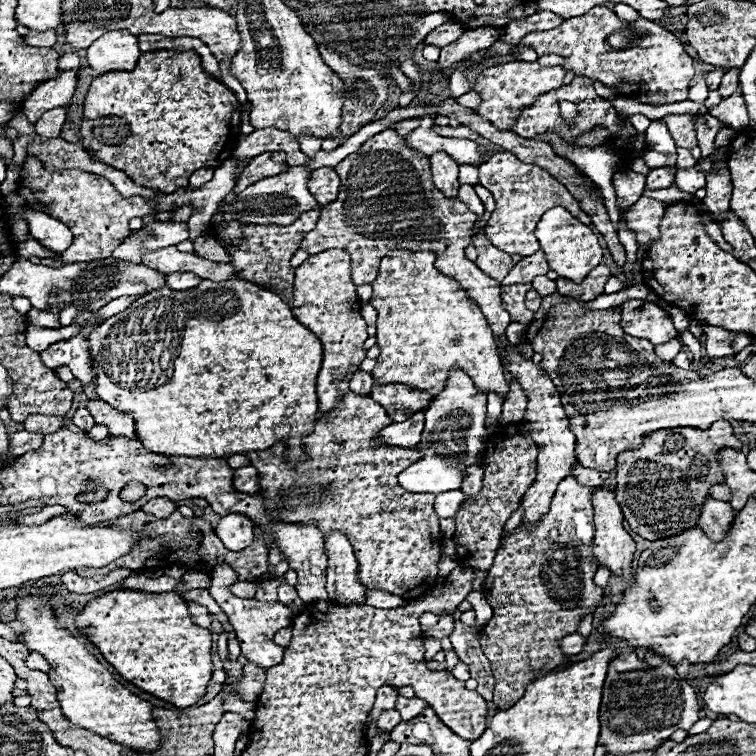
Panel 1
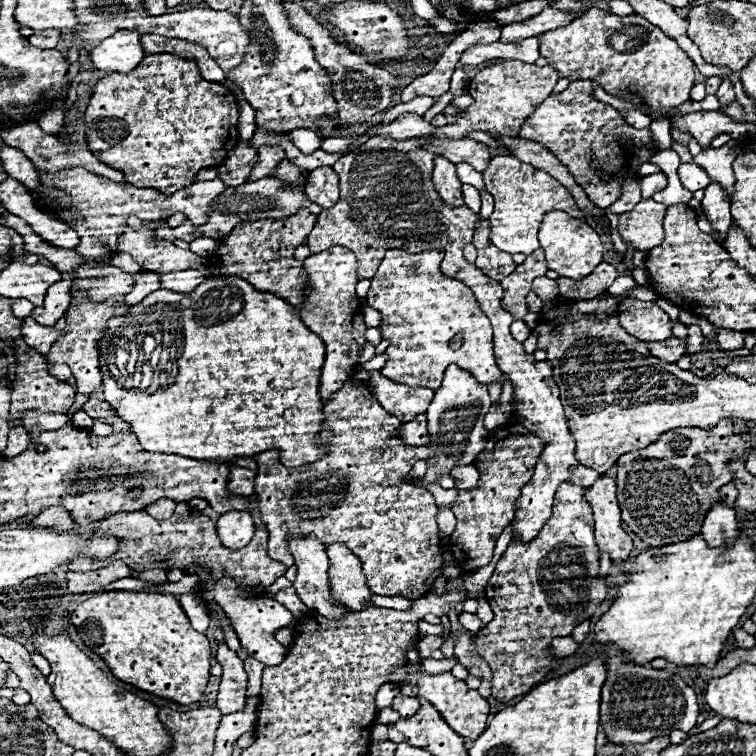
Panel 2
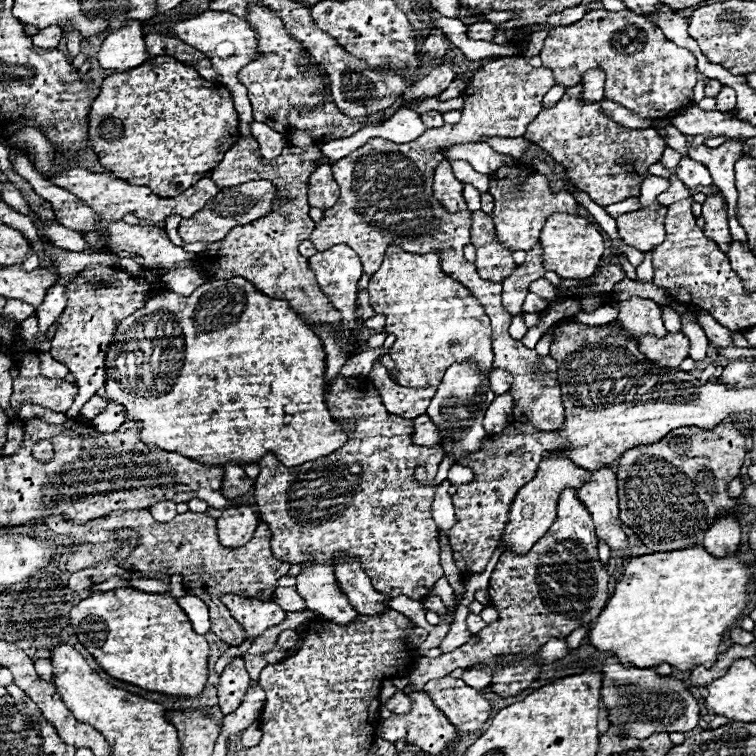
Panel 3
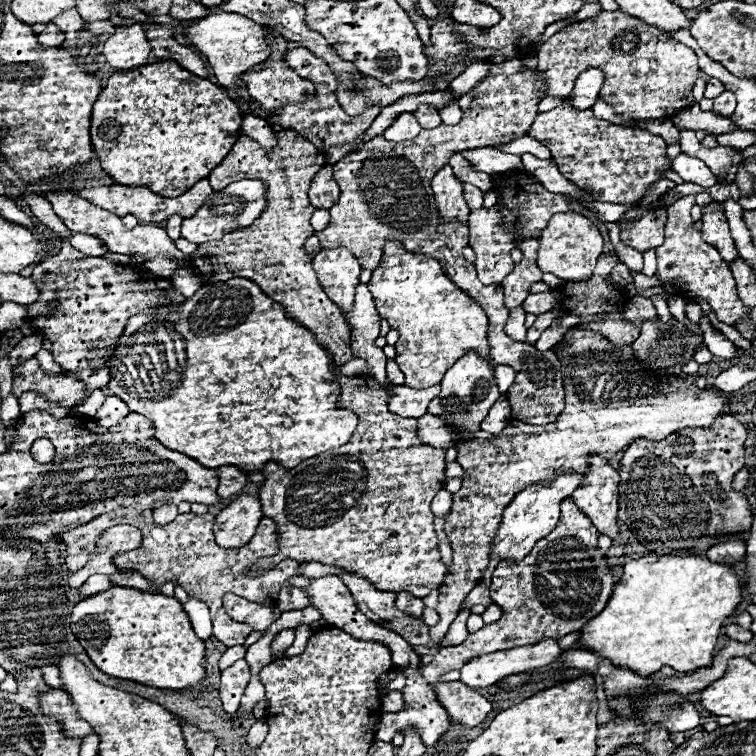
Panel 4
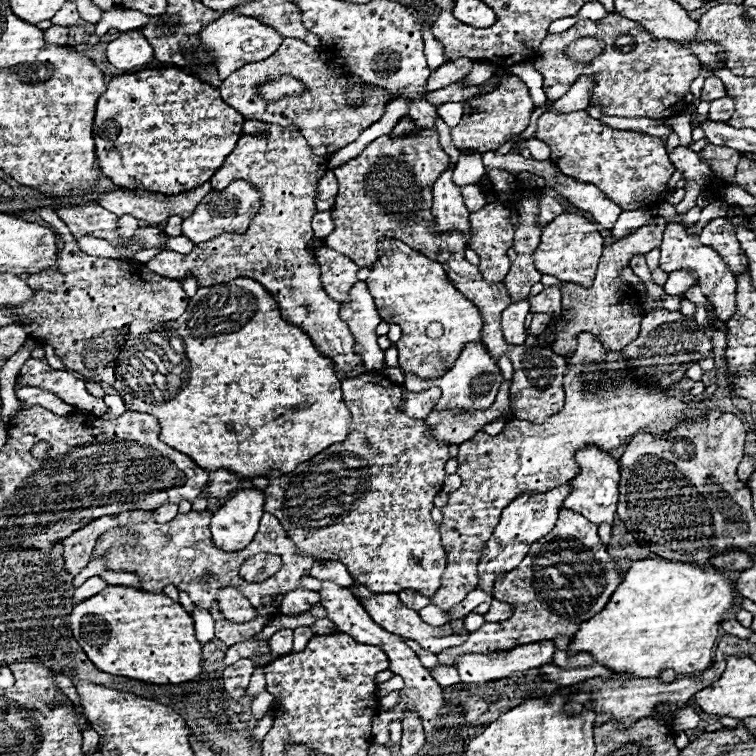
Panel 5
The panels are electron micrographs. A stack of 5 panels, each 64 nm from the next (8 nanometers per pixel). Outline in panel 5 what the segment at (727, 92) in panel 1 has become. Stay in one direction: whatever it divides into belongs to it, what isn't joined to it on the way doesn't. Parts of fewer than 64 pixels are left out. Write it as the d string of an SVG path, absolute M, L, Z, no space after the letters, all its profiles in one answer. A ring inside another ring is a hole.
M724 96L724 98L714 100L714 102L710 104L710 114L708 114L708 118L714 120L714 122L726 122L726 120L732 116L732 112L734 112L734 100L728 98L728 96Z

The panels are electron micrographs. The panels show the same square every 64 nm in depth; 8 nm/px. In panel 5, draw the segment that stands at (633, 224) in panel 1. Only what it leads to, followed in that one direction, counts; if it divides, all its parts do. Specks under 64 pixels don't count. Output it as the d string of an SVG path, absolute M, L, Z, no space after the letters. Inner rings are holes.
M654 216L646 226L638 228L630 236L626 236L620 242L614 242L604 248L604 254L600 258L598 270L596 270L596 280L592 288L582 288L576 284L562 284L562 312L560 318L566 320L566 326L556 332L552 344L548 346L552 352L564 358L572 358L576 350L576 338L582 332L594 334L606 352L620 352L626 344L636 340L640 332L640 322L644 318L644 310L640 308L638 302L626 302L630 296L636 294L632 286L628 286L620 274L624 268L628 268L630 258L636 254L646 254L652 248L662 244L662 232L666 228L666 220L662 216Z

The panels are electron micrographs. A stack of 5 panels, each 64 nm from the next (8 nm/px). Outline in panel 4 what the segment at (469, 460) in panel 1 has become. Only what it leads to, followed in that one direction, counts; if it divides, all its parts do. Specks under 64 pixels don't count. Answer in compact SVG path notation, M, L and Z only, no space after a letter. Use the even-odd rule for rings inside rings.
M466 352L442 378L440 382L442 392L436 400L432 400L428 412L436 414L444 420L448 420L454 428L460 428L460 432L466 434L466 440L474 438L474 434L480 430L480 422L492 408L492 404L500 398L498 384L494 378L494 366L478 356L476 352Z

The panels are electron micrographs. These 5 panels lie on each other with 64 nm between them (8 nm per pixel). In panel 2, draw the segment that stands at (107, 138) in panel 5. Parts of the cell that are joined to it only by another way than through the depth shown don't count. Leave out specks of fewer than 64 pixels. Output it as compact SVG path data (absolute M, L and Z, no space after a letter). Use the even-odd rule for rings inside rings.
M152 54L128 74L102 78L94 88L84 120L88 148L102 164L120 170L126 182L136 188L156 188L166 196L194 184L202 168L220 166L226 152L238 144L236 96L222 84L204 80L194 60L184 60L174 54Z

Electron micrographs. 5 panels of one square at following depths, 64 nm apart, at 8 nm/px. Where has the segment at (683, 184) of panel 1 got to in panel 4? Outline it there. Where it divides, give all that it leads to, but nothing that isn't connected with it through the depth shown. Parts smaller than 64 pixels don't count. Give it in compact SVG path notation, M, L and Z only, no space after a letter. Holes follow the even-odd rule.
M680 152L672 160L672 168L676 174L680 174L684 178L684 182L692 182L692 184L698 184L702 188L710 188L718 182L718 178L710 172L710 168L702 160L686 156L684 152Z

